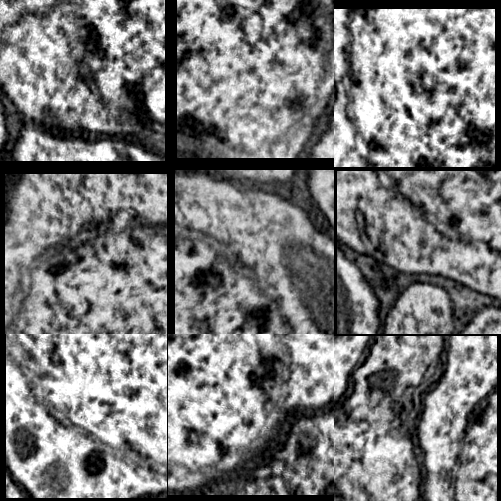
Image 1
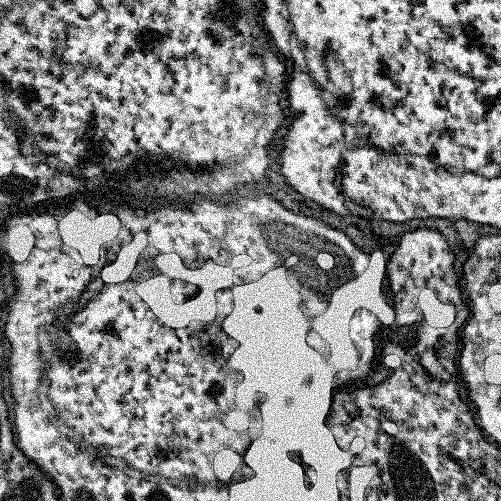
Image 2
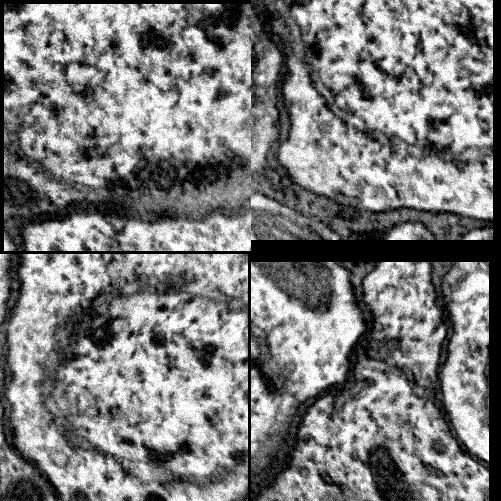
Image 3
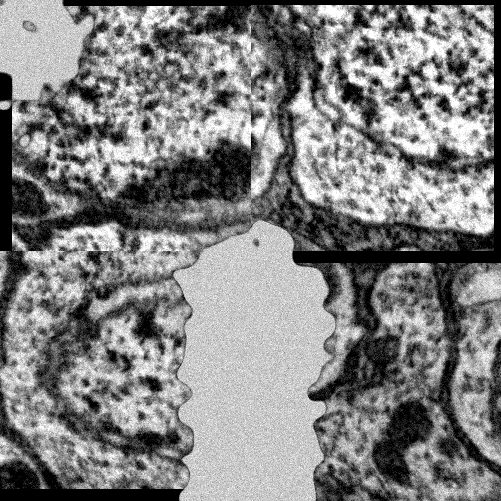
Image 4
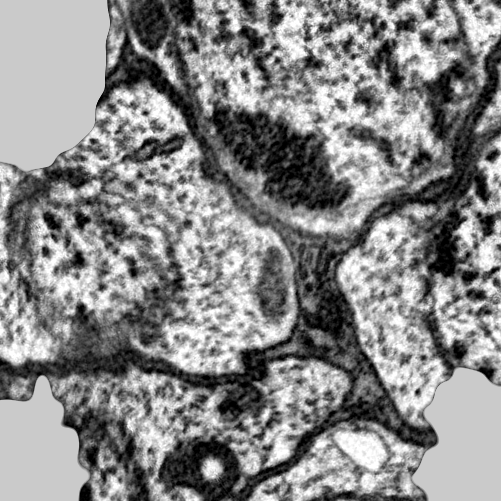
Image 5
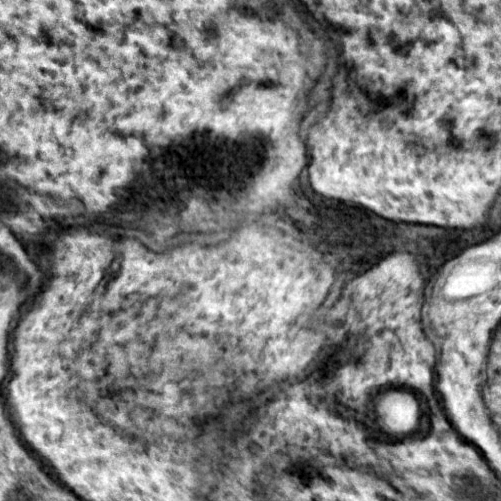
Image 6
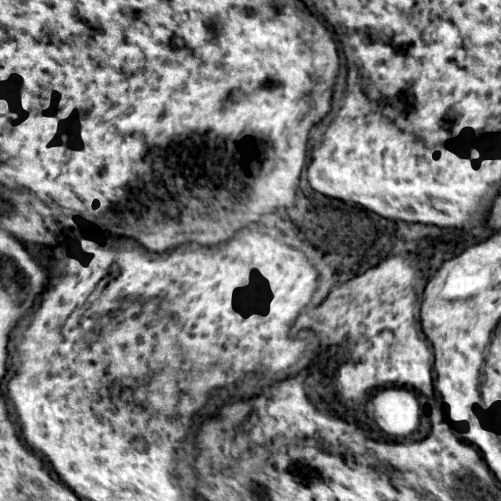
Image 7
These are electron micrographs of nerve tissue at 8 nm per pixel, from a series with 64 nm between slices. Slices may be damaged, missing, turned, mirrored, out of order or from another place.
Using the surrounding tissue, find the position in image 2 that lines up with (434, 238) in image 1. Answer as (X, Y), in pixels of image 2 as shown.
(418, 180)

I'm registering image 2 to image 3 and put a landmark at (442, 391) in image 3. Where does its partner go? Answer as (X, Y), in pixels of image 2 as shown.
(455, 380)

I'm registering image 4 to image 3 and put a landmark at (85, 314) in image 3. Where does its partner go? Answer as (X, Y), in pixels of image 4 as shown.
(77, 299)

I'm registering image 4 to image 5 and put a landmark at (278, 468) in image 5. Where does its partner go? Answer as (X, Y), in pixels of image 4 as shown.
(443, 370)

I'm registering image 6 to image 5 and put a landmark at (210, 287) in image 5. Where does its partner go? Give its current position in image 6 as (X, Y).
(256, 305)

